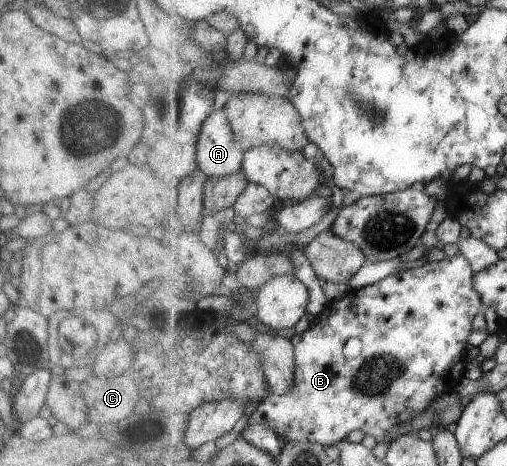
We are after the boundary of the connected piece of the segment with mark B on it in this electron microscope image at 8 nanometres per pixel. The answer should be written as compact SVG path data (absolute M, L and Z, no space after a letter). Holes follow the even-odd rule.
M454 255L453 257L445 257L438 262L426 262L418 268L410 268L398 273L394 273L385 279L382 279L375 285L360 289L358 291L349 289L348 292L338 299L330 302L326 310L317 318L316 323L304 331L302 335L295 334L291 339L295 346L295 379L294 389L285 395L276 395L276 393L269 393L268 397L264 399L257 407L251 410L249 416L249 423L255 425L266 425L270 427L275 433L280 435L285 441L308 441L320 443L324 446L337 445L340 441L348 438L350 433L360 430L365 435L372 436L376 443L390 443L388 442L388 431L394 425L402 425L418 415L422 415L428 407L431 407L436 401L436 397L440 395L454 392L456 385L462 381L467 373L467 366L470 360L468 359L468 337L474 331L474 319L476 315L484 308L482 297L474 287L475 272L472 268L471 262L463 255ZM350 339L360 339L363 345L361 353L348 359L344 357L342 349Z

